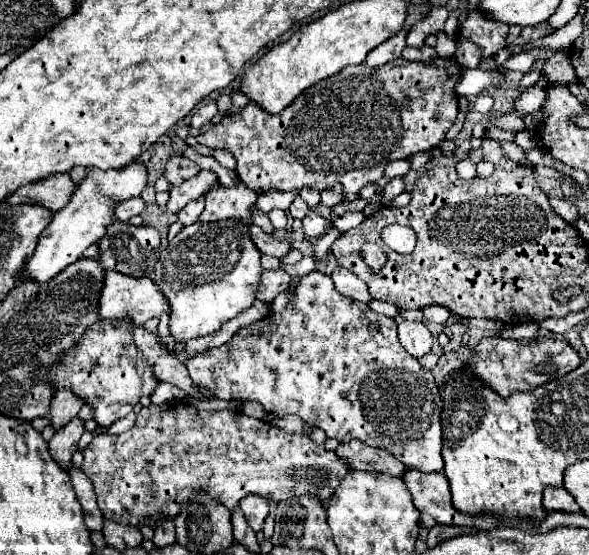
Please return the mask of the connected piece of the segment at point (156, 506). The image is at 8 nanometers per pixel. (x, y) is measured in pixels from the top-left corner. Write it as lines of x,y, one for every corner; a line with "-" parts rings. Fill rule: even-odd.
168,400
142,408
134,428
124,434
94,436
84,450
84,464
80,470
92,480
98,494
98,506
106,520
136,528
146,524
154,530
160,520
166,520
168,516
174,518
174,502
180,504
184,498
182,494
190,488
206,490
206,494
222,502
230,512
244,496
250,494
274,502
310,494
324,502
334,494
338,480
346,476
348,464
342,462
334,452
328,452
322,444
312,442
306,434
284,432
282,428
268,426
268,422
250,418
242,412
208,412
194,408
188,400

